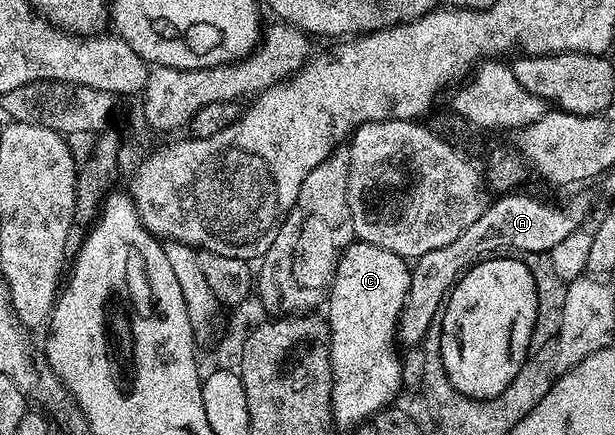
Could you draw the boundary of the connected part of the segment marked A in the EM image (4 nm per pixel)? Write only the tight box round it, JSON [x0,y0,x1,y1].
[396,193,588,349]

